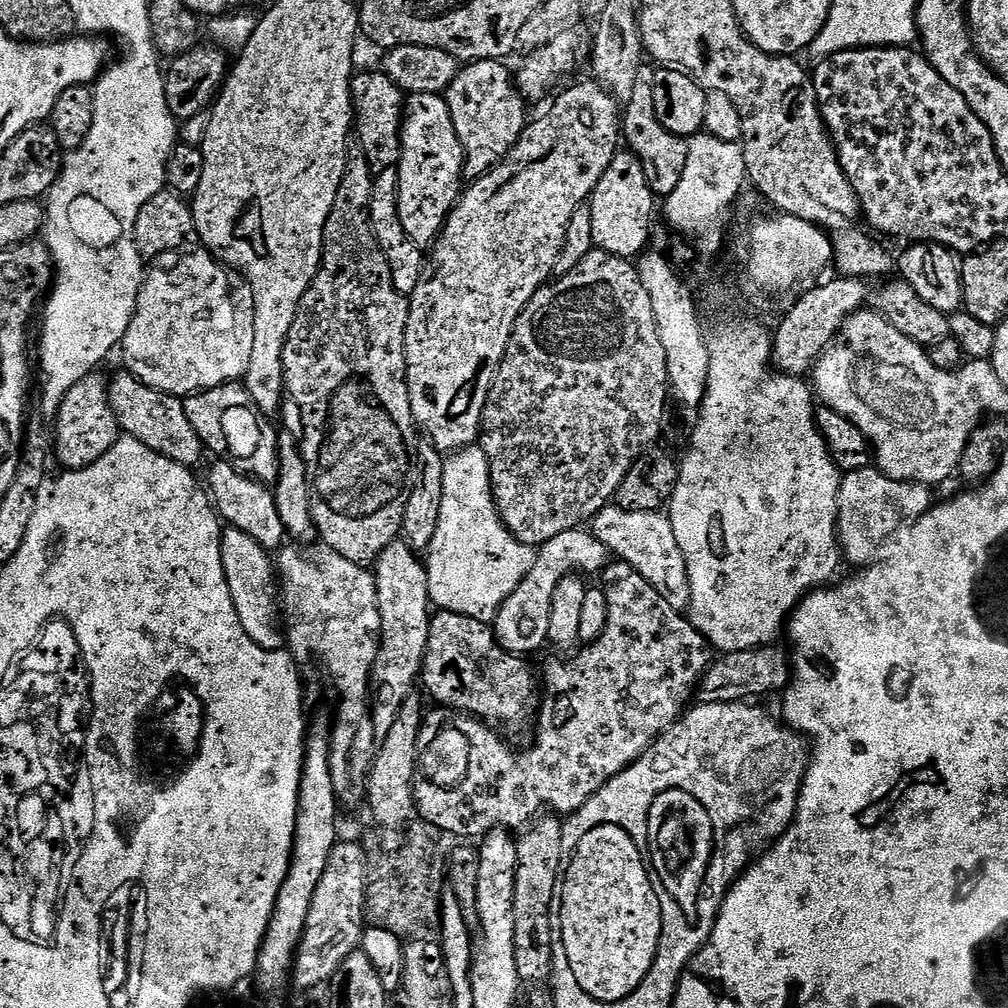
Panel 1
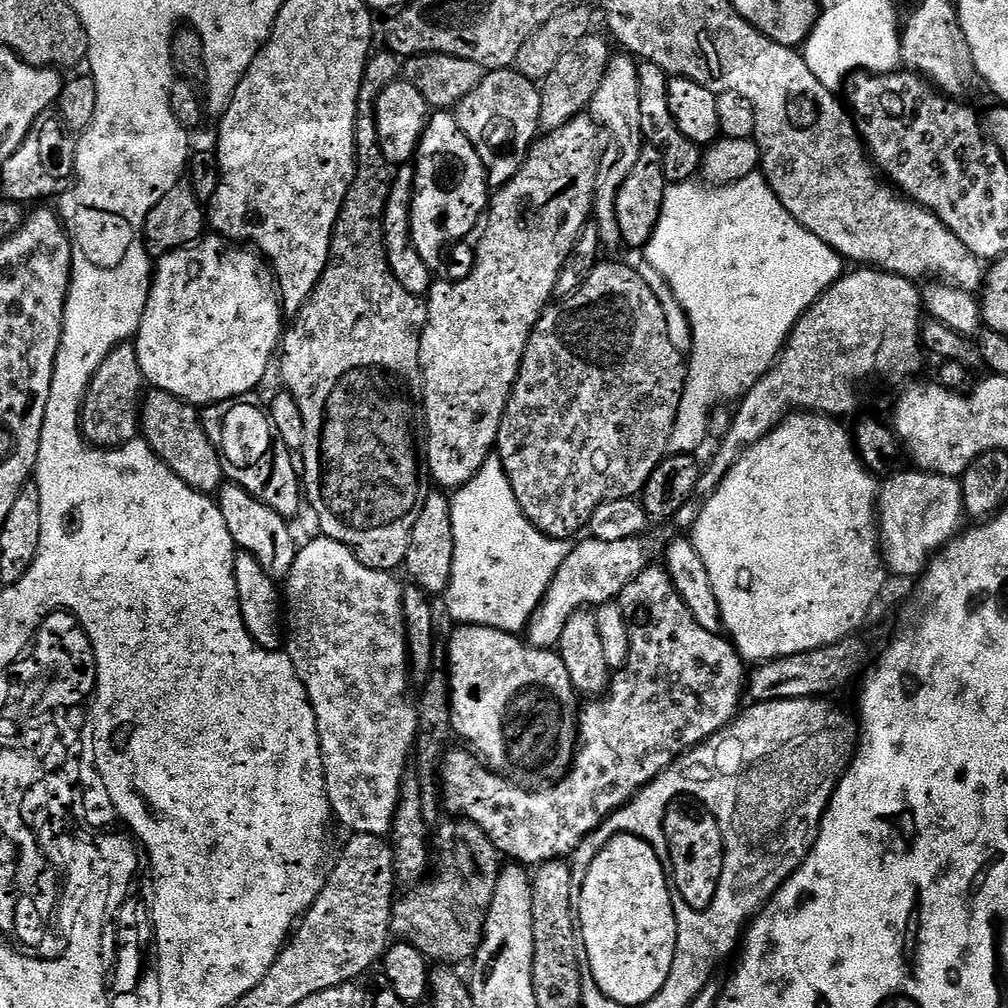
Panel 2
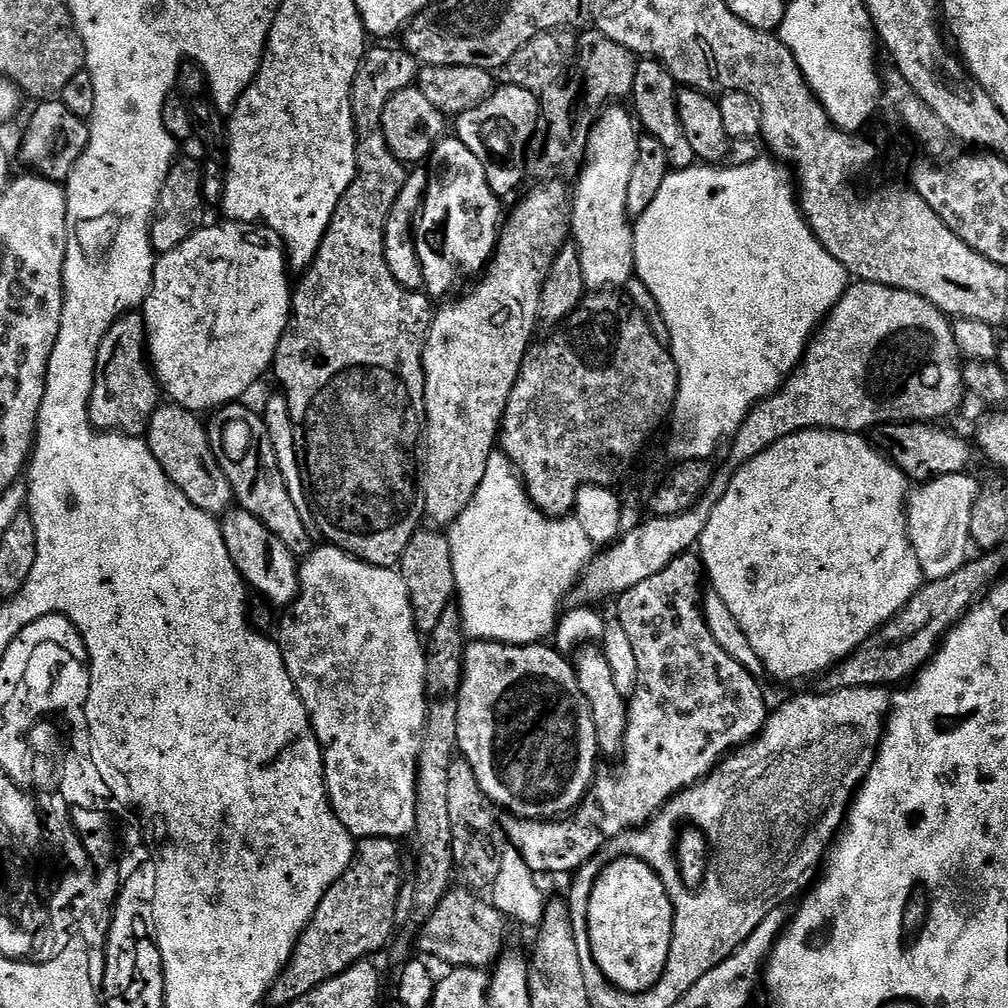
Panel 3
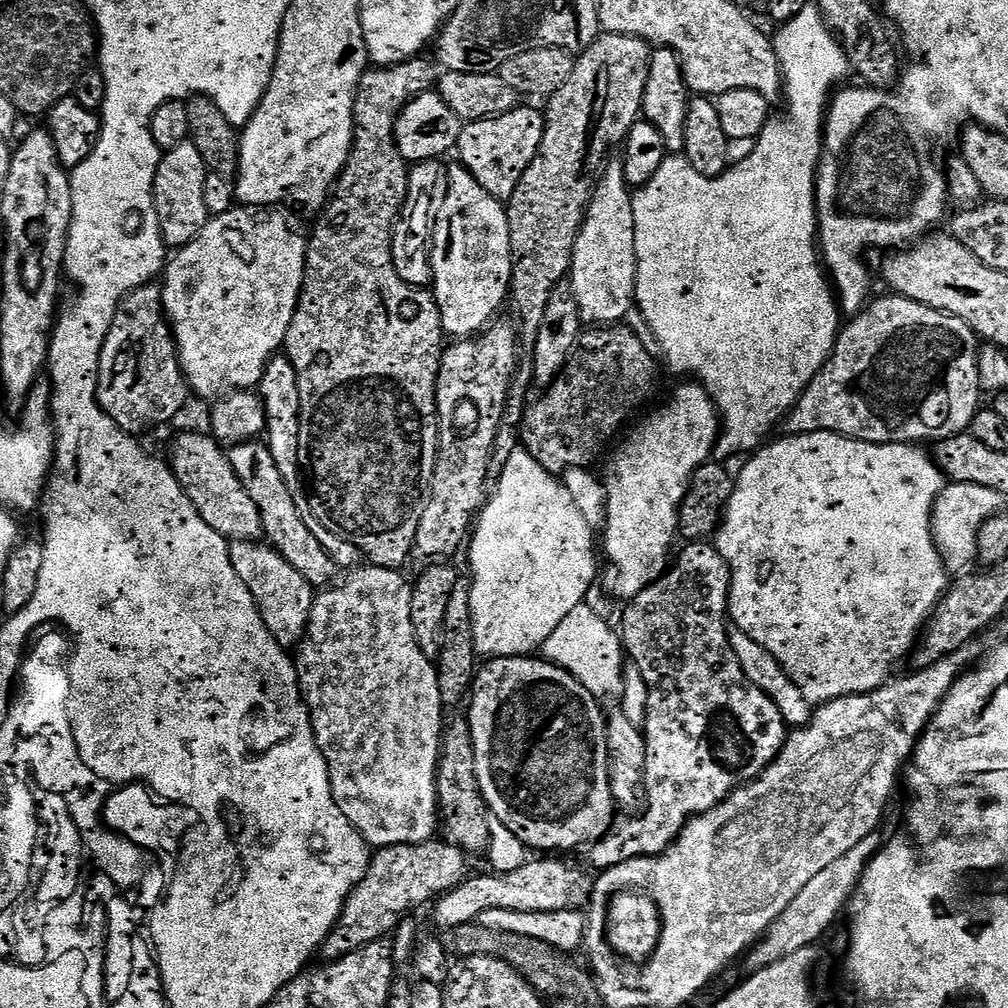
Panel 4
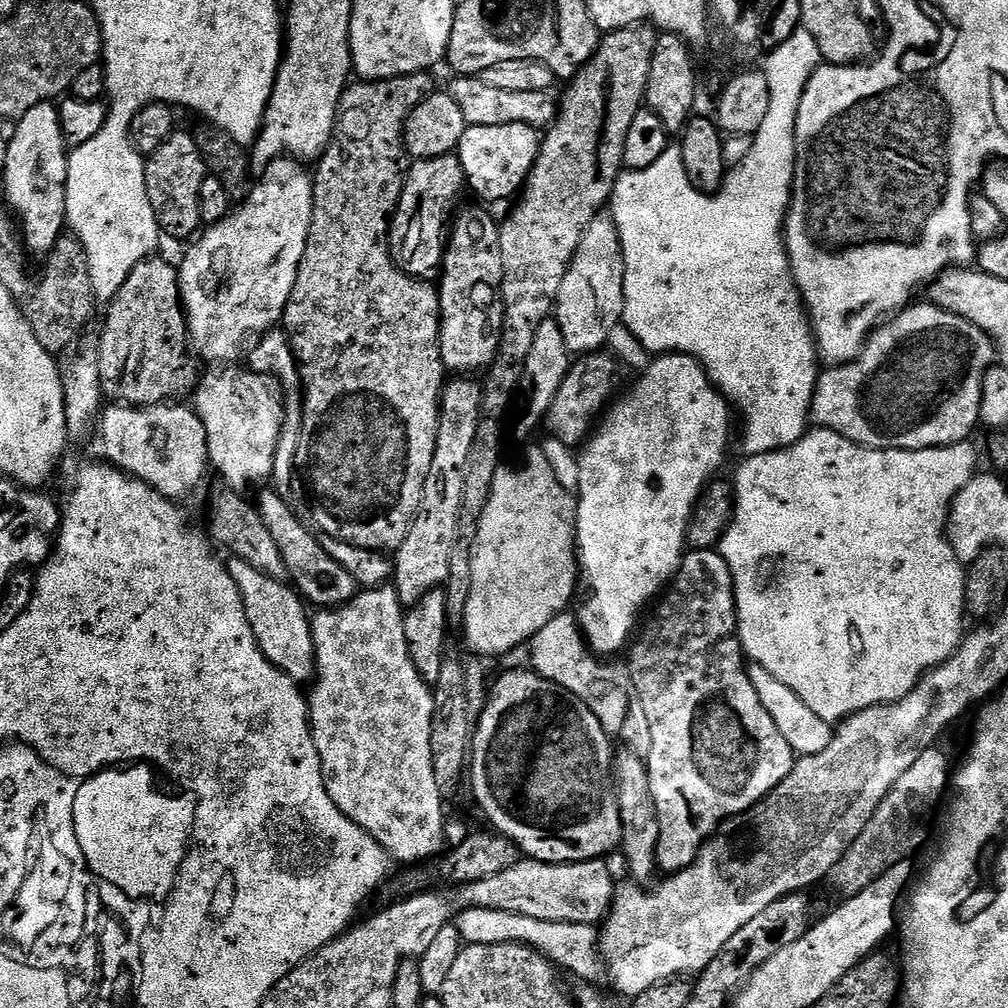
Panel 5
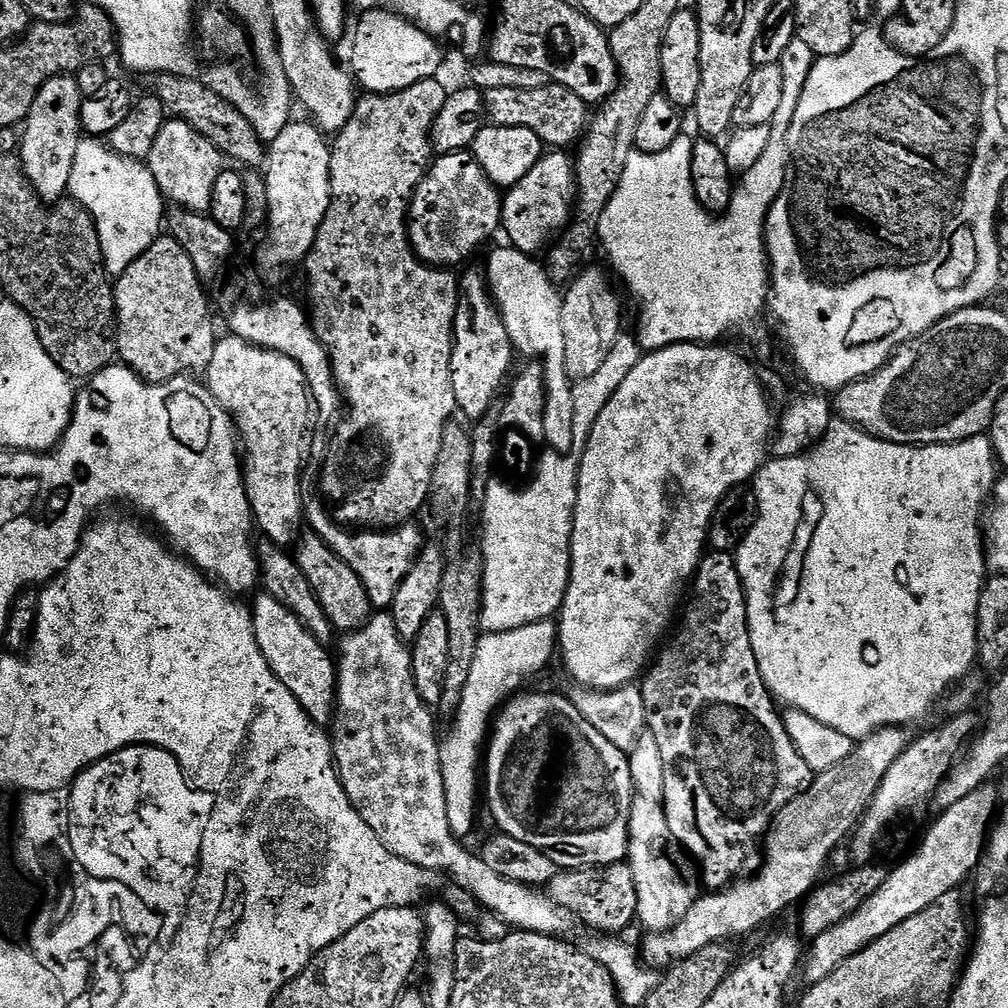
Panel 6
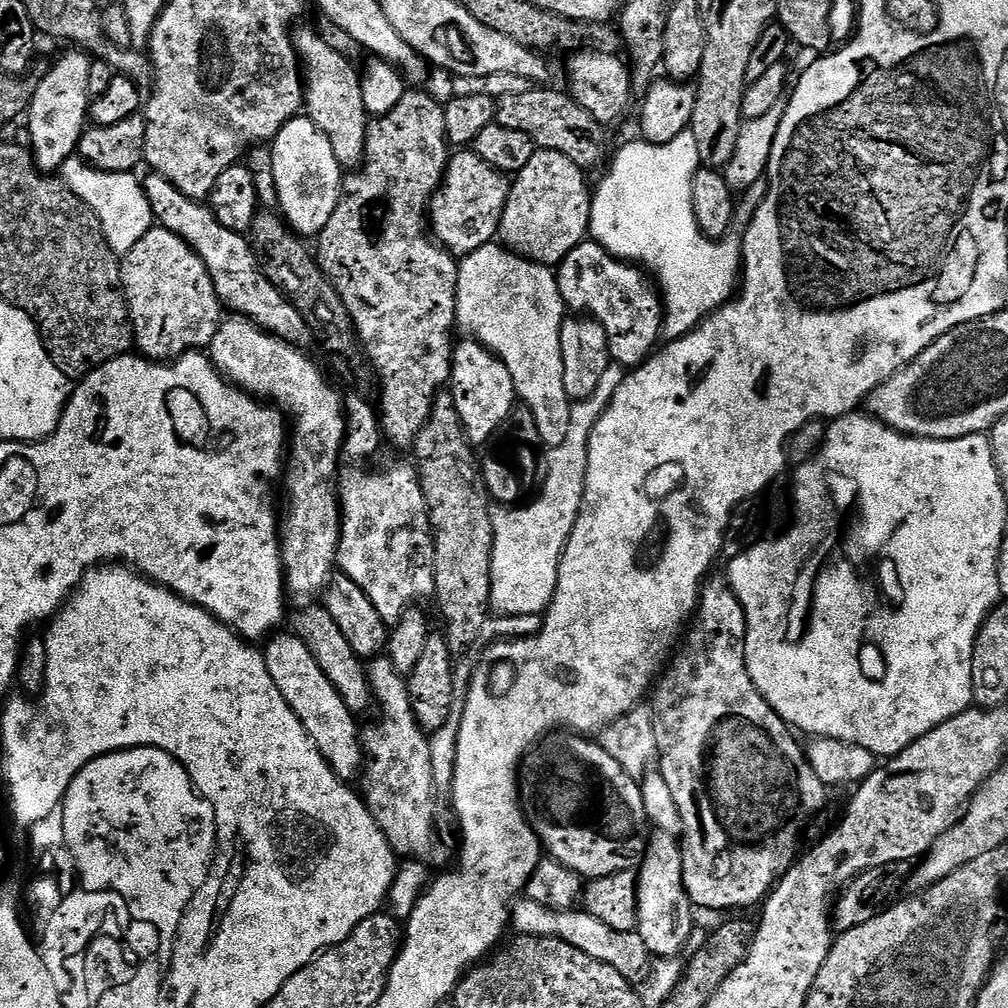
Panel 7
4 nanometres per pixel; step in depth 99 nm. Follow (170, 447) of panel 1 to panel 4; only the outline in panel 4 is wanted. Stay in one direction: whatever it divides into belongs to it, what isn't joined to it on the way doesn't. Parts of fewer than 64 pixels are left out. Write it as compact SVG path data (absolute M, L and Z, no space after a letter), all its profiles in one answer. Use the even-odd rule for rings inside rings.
M184 432L172 440L172 460L170 467L174 478L186 498L194 506L194 510L218 534L231 542L234 540L259 541L261 536L256 532L256 524L260 521L260 512L246 494L240 480L237 479L228 465L228 457L221 445L211 435L203 436L200 432Z

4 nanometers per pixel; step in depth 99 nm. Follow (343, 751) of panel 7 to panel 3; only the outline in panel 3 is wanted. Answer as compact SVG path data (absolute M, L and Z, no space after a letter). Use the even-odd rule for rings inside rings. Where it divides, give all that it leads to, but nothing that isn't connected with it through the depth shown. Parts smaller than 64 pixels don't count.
M232 510L223 517L220 529L230 550L230 558L240 571L240 578L249 589L260 596L265 596L272 604L291 605L300 593L298 560L292 551L254 514L243 510Z

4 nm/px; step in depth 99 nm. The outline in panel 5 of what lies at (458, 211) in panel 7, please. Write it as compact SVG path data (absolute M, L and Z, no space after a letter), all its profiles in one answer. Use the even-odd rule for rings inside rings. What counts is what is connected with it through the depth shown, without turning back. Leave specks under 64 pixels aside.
M459 155L435 156L429 160L417 159L408 169L408 175L404 181L404 189L400 195L400 205L396 207L396 210L404 210L408 214L414 214L414 206L418 208L416 200L418 200L418 196L424 194L418 188L430 190L430 194L426 196L426 202L428 204L438 204L436 206L436 216L438 218L434 218L434 208L432 206L424 208L422 218L426 216L428 224L432 224L432 228L428 226L426 236L400 236L397 232L392 231L389 233L389 244L392 247L396 263L400 265L401 270L405 274L415 276L418 280L428 280L441 271L446 259L446 253L450 247L450 225L453 223L454 213L457 211L456 199L459 198L460 191L465 191L466 188L464 171L462 170L462 162Z

